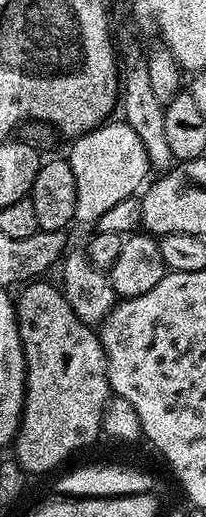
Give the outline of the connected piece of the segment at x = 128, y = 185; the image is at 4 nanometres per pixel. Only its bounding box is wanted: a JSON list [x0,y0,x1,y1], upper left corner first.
[68,122,152,225]

